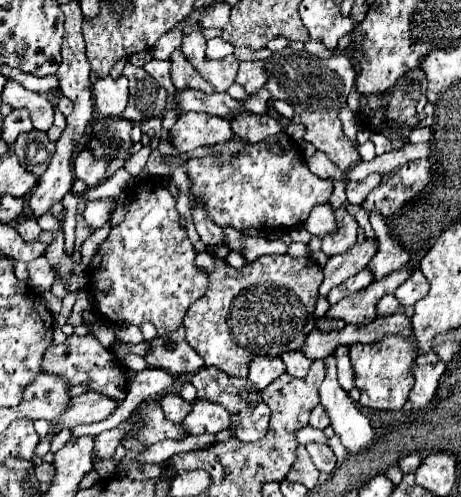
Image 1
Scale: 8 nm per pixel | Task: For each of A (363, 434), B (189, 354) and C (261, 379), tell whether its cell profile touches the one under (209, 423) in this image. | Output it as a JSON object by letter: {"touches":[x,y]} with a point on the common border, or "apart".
{"A":"apart","B":"apart","C":"apart"}

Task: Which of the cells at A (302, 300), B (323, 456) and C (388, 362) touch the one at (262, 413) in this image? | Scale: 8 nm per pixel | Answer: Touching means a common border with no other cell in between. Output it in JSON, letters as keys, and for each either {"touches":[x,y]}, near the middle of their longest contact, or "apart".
{"A":{"touches":[225,371]},"B":"apart","C":"apart"}

